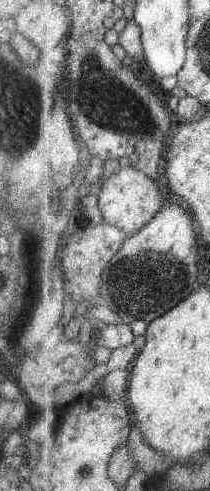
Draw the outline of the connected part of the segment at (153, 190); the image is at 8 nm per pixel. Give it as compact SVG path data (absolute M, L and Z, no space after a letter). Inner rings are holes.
M134 167L119 168L115 174L102 182L101 191L97 192L98 208L104 221L129 233L131 236L139 233L147 222L151 222L163 208L164 196L161 194L160 183Z

